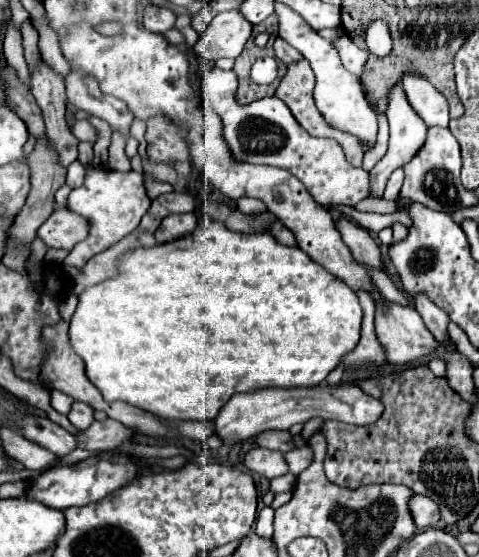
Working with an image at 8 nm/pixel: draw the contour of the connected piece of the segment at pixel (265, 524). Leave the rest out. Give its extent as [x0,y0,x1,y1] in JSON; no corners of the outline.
[255,506,273,538]

